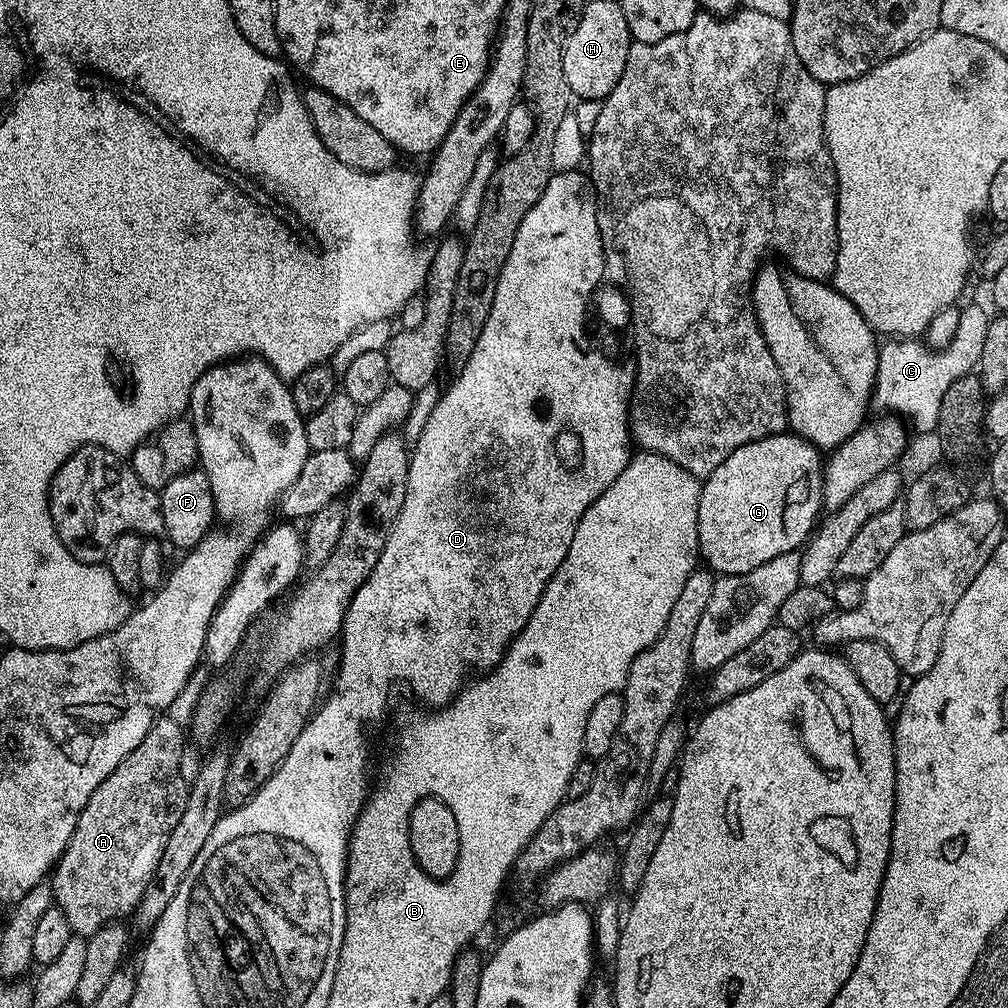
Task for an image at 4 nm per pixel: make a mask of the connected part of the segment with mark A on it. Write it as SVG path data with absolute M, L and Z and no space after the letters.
M168 714L161 715L146 738L142 738L142 742L118 762L102 786L90 794L74 826L74 834L70 834L70 842L50 876L55 907L66 914L66 922L70 922L75 935L93 936L100 928L123 921L136 911L142 890L146 890L146 882L150 874L154 874L154 866L158 866L158 858L162 858L162 850L166 850L166 842L174 826L178 826L182 810L186 810L189 781L186 776L184 780L184 772L180 769L184 764L184 733L186 736L185 729Z

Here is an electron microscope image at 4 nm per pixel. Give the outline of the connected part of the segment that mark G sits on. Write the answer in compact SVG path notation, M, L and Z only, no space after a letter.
M781 434L779 436L767 436L758 442L750 442L746 446L738 446L714 474L703 477L700 485L700 497L698 498L698 542L700 543L700 554L705 564L713 573L722 576L737 576L738 574L747 574L762 562L770 562L770 558L778 558L778 554L783 552L797 551L812 535L817 527L818 521L822 516L824 508L824 464L822 463L821 449L815 448L808 440L803 440L795 434Z

